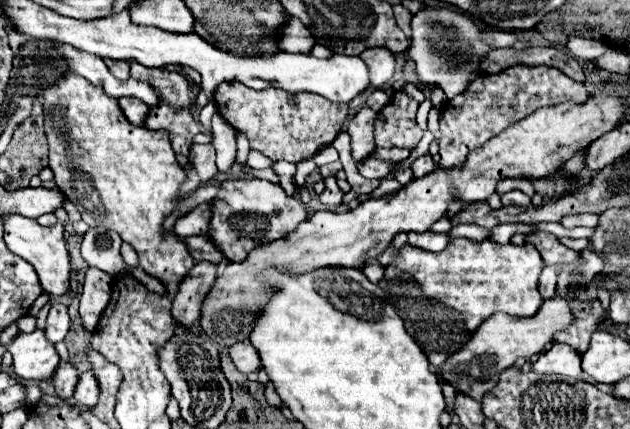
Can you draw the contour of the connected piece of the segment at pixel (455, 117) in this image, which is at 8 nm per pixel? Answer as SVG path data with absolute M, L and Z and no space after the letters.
M511 66L497 74L481 74L475 78L469 88L449 100L443 106L441 116L441 138L439 138L439 166L441 168L461 168L467 160L467 154L479 146L483 146L497 132L507 126L523 120L533 114L541 106L553 106L561 102L583 104L589 92L583 84L571 80L561 70L551 66Z

